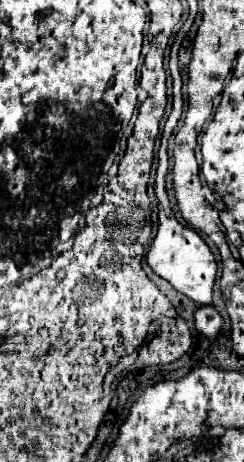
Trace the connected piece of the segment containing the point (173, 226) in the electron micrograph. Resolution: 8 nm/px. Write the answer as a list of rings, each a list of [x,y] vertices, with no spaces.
[[[181,77],[173,79],[173,100],[172,109],[169,118],[166,121],[162,133],[160,148],[158,150],[158,168],[155,180],[155,193],[159,197],[159,229],[157,235],[151,243],[151,249],[147,253],[147,263],[149,267],[163,279],[167,279],[179,293],[183,293],[185,297],[189,297],[193,303],[197,305],[213,305],[211,297],[213,297],[213,283],[215,283],[215,273],[217,273],[217,263],[215,257],[211,253],[211,249],[207,247],[207,243],[201,239],[201,235],[191,229],[191,227],[183,227],[183,223],[173,215],[171,207],[169,207],[169,197],[167,197],[167,187],[165,187],[165,177],[167,177],[169,157],[167,154],[168,140],[173,135],[173,131],[181,117],[181,109],[183,109],[183,95],[181,95]]]

